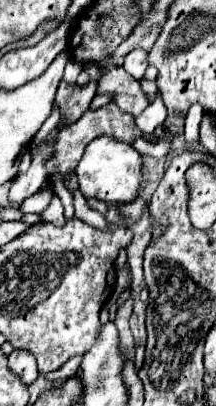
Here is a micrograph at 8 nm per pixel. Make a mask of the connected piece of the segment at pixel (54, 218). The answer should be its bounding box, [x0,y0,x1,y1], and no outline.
[41,195,66,227]

